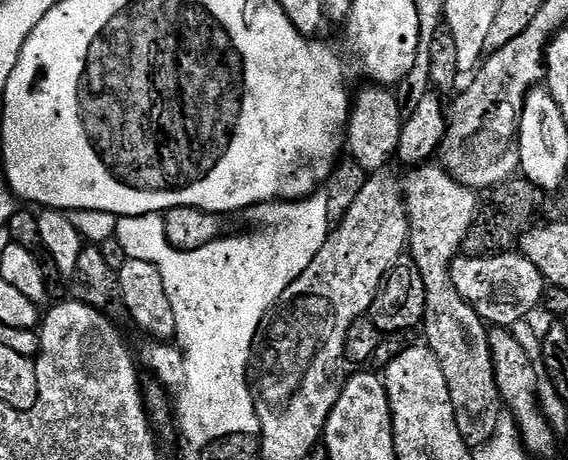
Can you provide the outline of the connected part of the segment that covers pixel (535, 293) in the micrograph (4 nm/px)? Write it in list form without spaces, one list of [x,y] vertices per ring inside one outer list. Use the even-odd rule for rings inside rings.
[[[512,250],[502,252],[498,256],[457,255],[456,259],[452,261],[451,273],[458,294],[462,294],[462,298],[484,319],[485,324],[498,328],[511,329],[513,326],[527,321],[528,315],[535,308],[541,307],[546,291],[544,275],[536,269],[534,262],[530,262],[523,254],[517,254]]]

